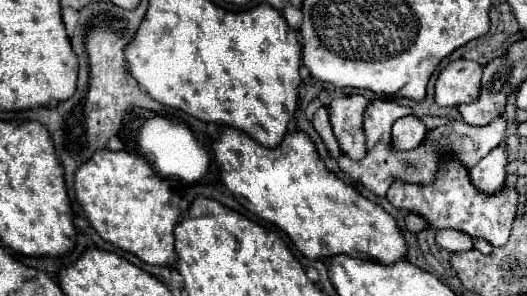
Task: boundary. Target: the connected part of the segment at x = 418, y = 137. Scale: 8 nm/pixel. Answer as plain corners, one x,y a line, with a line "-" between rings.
412,115
400,117
392,127
392,145
396,149
414,149
420,145
424,135
426,135
426,129
420,119

